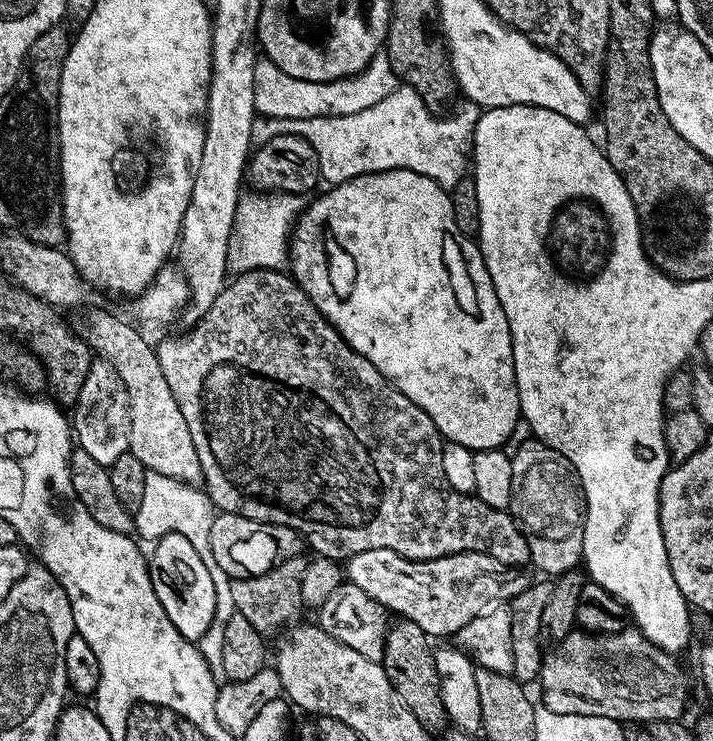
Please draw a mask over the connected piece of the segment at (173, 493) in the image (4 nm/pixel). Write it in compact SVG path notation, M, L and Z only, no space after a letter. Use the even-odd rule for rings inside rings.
M147 473L144 479L143 494L136 507L134 530L137 535L140 534L141 541L146 540L152 544L169 533L178 533L190 540L191 545L198 550L204 562L209 565L214 562L209 542L214 519L214 506L205 491L156 473Z

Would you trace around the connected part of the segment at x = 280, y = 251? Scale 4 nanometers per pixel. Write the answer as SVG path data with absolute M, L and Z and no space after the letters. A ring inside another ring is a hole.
M251 191L241 195L235 210L226 264L227 271L234 276L250 272L253 268L283 269L290 260L293 227L306 207L305 197L300 194Z

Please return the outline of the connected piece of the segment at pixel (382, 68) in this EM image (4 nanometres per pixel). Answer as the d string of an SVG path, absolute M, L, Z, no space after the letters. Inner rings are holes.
M379 52L357 76L330 83L306 82L294 79L266 58L259 59L254 68L254 106L257 115L265 118L306 119L310 117L356 114L382 102L399 85L399 77L390 66L387 53Z

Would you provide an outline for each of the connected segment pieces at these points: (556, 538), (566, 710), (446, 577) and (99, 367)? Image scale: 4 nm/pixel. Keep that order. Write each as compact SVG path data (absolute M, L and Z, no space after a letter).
M528 438L528 441L517 452L511 453L511 457L512 503L510 512L529 534L531 567L534 566L538 571L545 572L548 578L555 578L573 571L581 563L584 554L584 520L588 516L588 506L584 502L584 487L581 486L580 479L572 471L567 458L558 454L558 450L546 446L535 438Z
M628 626L621 631L607 634L593 634L583 630L573 630L565 640L559 641L553 648L556 649L554 649L549 656L547 653L547 655L543 657L538 669L538 675L540 675L540 688L544 691L544 700L542 700L543 707L548 708L554 714L605 716L611 720L619 720L621 722L629 722L628 720L644 720L643 722L651 722L654 720L680 720L681 717L683 717L684 704L680 699L684 696L684 688L680 685L680 672L676 669L675 662L672 661L675 659L673 659L669 653L661 652L659 648L654 647L635 627Z
M366 550L346 561L348 584L365 592L389 613L414 622L429 638L455 637L466 622L511 601L527 588L529 577L515 576L511 567L481 552L459 552L433 560L408 560L394 550Z
M93 359L76 399L74 411L76 417L71 417L70 424L78 447L86 450L94 462L105 466L111 466L122 459L122 437L126 438L130 434L130 402L126 386L122 386L122 378L118 378L116 371L106 361Z

